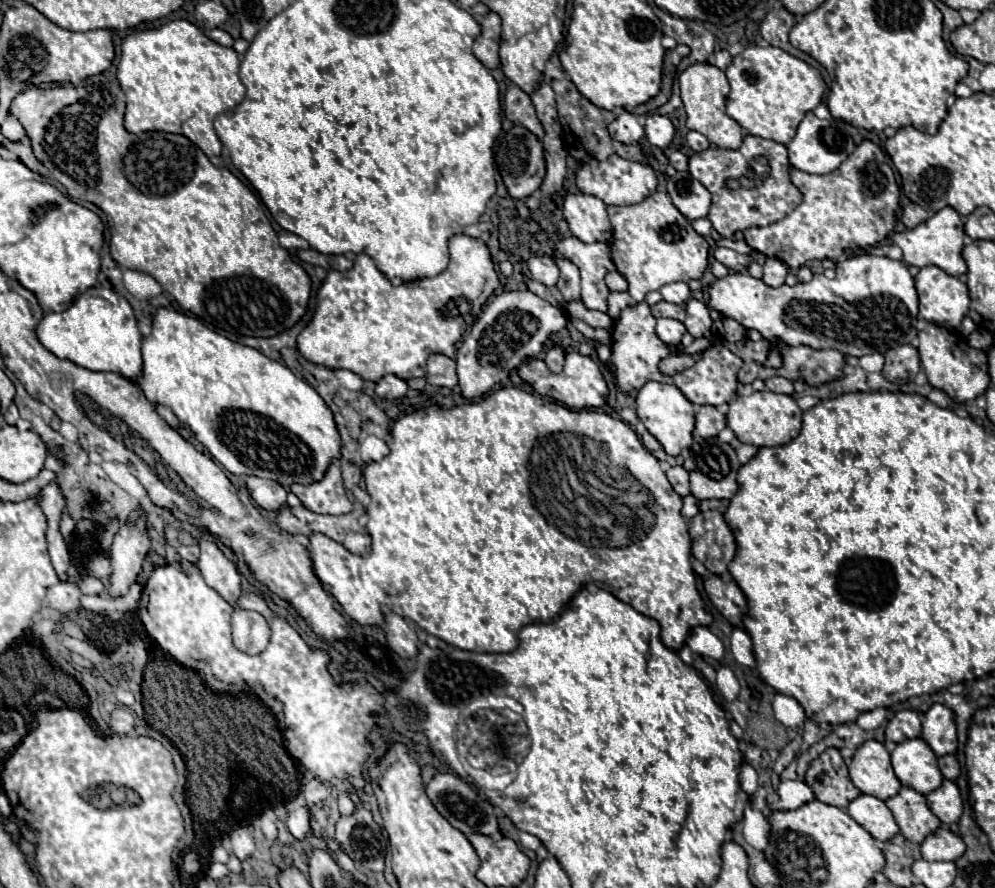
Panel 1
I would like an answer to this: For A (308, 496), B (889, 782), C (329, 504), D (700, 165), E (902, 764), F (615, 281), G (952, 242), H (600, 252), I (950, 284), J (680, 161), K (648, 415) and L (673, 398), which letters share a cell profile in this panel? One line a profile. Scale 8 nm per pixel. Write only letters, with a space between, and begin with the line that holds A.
A C
B
D
E
F
G
H
I
J
K L

